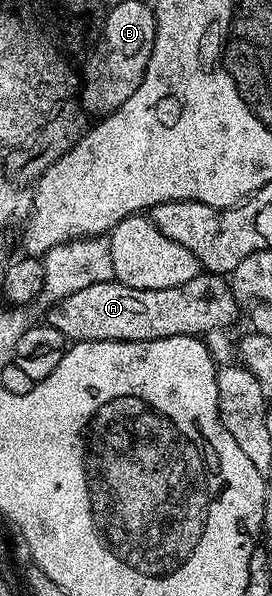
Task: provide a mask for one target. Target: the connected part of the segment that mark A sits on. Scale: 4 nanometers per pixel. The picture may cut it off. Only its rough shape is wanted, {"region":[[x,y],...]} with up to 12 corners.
{"region":[[220,274],[113,278],[47,309],[65,341],[204,338],[238,301]]}

